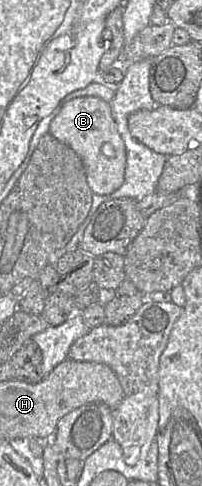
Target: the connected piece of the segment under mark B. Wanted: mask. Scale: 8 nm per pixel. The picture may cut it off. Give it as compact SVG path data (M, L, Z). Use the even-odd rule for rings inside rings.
M79 97L61 103L56 111L49 133L80 157L92 192L105 195L120 188L125 179L126 150L117 131L110 103L98 97Z

